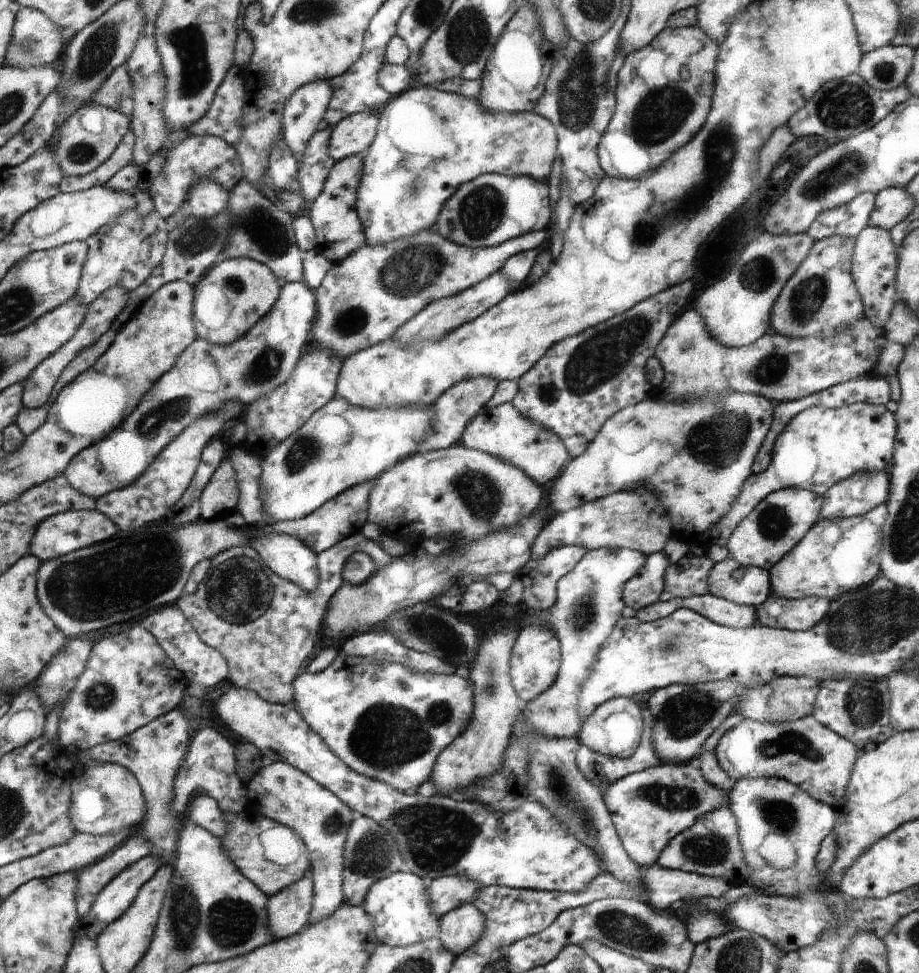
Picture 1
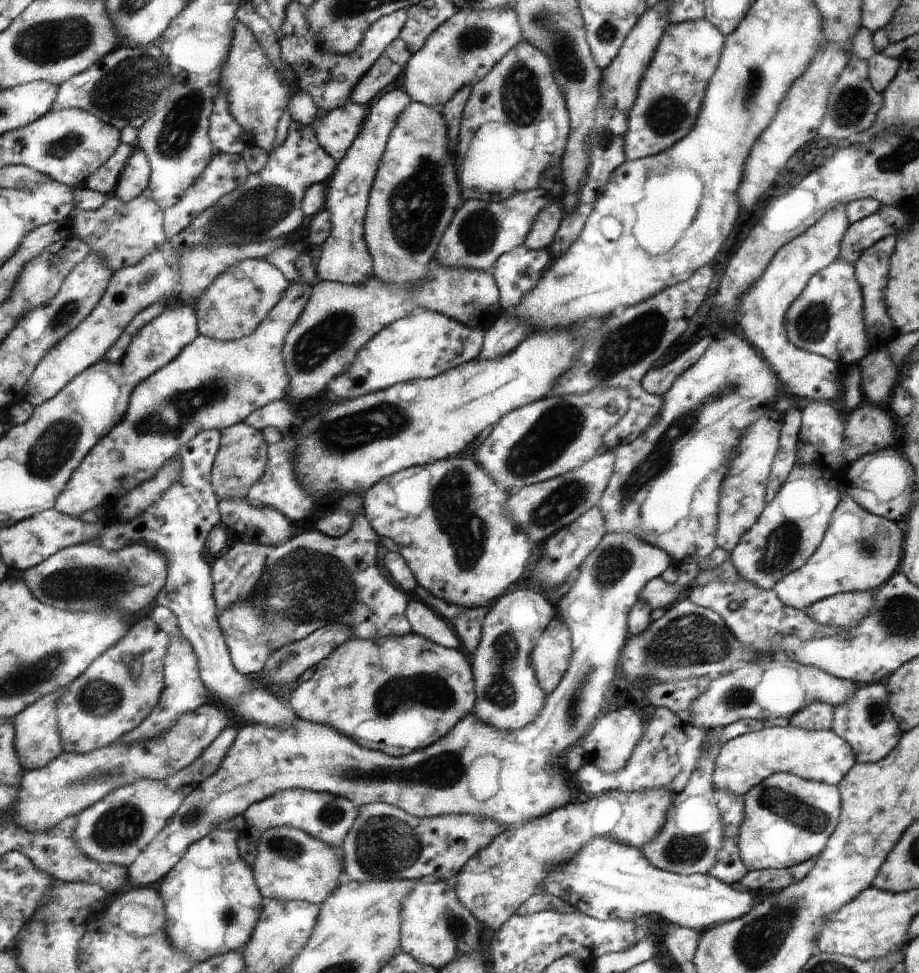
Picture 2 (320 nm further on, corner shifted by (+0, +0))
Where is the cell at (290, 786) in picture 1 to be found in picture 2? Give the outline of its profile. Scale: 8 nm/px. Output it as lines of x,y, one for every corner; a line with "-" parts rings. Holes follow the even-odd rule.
286,789
274,793
272,797
266,797
264,801
257,802
256,805
249,806
242,816
248,826
261,832
270,827
294,827
306,831
314,838
322,839
326,844
340,851
340,846
359,814
358,807
354,806
350,799
318,791

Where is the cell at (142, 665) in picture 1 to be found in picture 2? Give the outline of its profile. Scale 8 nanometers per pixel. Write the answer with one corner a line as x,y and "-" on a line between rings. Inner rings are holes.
151,616
138,617
132,629
112,648
102,653
72,684
64,688
57,706
59,732
66,753
92,753
118,742
137,728
161,700
165,688
165,662
169,654
168,635

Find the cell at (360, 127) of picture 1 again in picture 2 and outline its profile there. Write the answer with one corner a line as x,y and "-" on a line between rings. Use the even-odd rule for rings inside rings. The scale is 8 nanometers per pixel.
350,100
336,109
330,109
326,116
316,120
315,134
324,149
338,162
352,148
356,136
361,134
366,110

